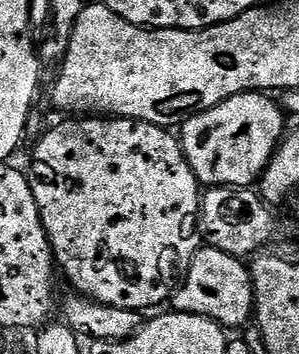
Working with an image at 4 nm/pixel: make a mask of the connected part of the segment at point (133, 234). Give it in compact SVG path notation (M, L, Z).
M67 118L64 124L51 128L39 140L35 153L31 156L29 179L33 198L39 207L41 222L47 231L55 263L67 275L69 283L78 295L97 304L110 308L124 308L130 312L155 308L174 297L183 277L191 268L193 258L201 247L201 185L193 174L183 153L180 137L174 131L150 124L144 120L124 120L122 118Z

